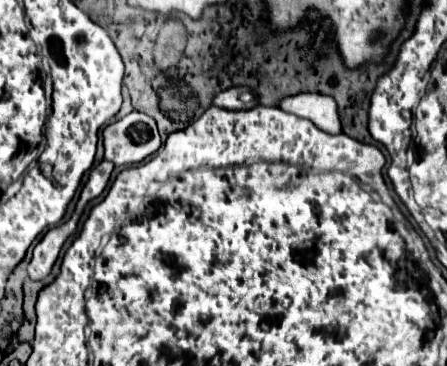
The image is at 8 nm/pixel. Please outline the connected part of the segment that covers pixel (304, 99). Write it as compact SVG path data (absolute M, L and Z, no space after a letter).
M300 93L294 97L286 97L280 101L280 109L312 121L318 129L326 133L332 133L332 135L342 133L340 117L336 113L336 101L328 95Z

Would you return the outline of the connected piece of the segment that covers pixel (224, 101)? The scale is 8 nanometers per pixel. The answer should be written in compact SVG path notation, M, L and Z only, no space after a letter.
M232 87L226 89L224 93L218 93L214 97L214 105L222 107L222 109L240 109L240 87Z

